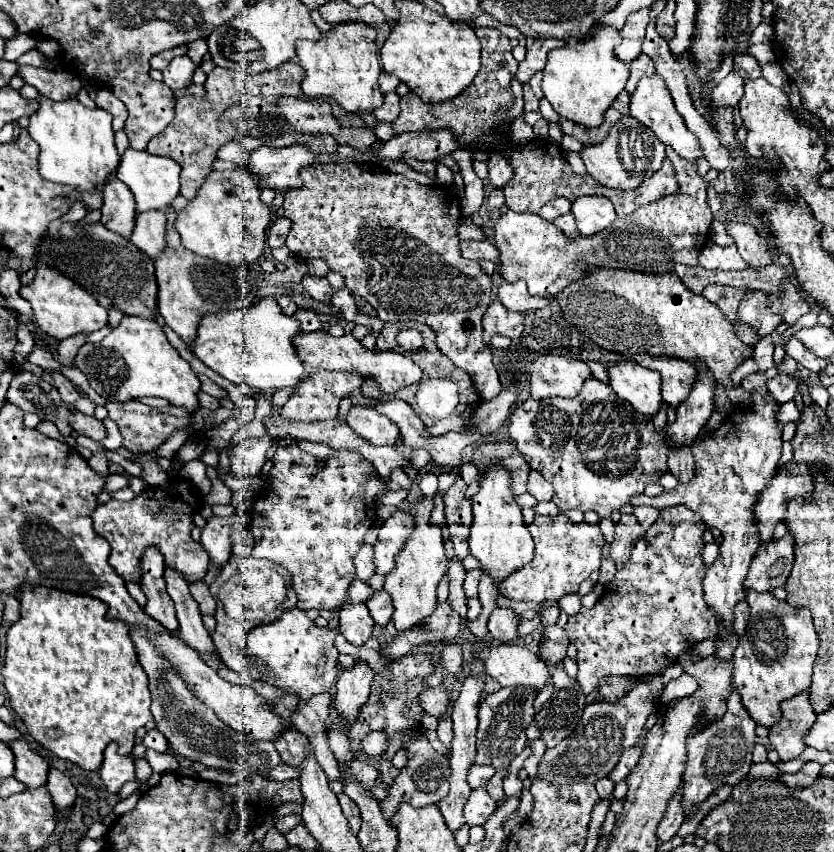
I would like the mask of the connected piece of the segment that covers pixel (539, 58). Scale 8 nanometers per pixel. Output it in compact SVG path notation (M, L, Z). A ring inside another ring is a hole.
M544 38L544 40L534 40L534 44L526 50L526 58L520 62L520 68L516 72L516 78L526 84L534 72L542 70L544 64L546 64L546 54L552 50L552 48L558 48L558 46L564 46L564 42L560 40L554 40L554 38Z

